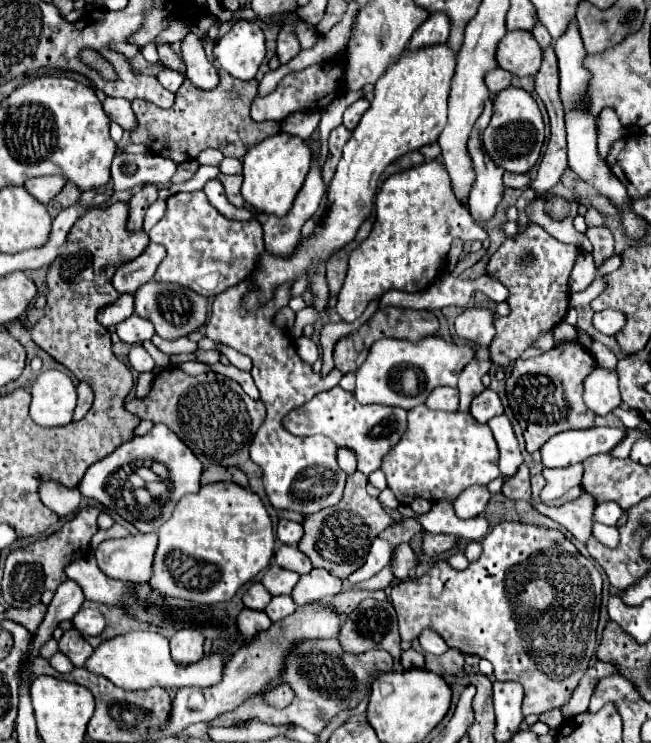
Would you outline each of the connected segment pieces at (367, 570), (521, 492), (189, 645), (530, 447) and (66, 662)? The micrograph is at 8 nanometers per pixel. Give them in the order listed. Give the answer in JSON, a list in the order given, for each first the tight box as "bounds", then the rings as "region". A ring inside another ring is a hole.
[{"bounds":[348,539,394,585],"region":[[[374,539],[372,547],[370,547],[370,553],[368,553],[368,557],[366,557],[366,563],[364,563],[358,571],[354,571],[354,573],[348,577],[348,581],[350,581],[352,585],[356,585],[356,583],[366,581],[366,579],[370,579],[372,575],[376,575],[380,569],[384,569],[384,567],[390,563],[392,549],[394,549],[394,547],[392,547],[390,543],[386,543],[386,541],[382,541],[382,539]]]},{"bounds":[502,463,530,501],"region":[[[522,463],[522,467],[516,471],[516,475],[512,479],[504,479],[502,485],[502,493],[508,499],[524,499],[530,501],[530,475],[528,475],[528,467]]]},{"bounds":[170,627,204,663],"region":[[[194,627],[190,629],[180,629],[176,635],[170,639],[170,651],[176,663],[194,663],[204,655],[204,635],[202,631],[196,631]]]},{"bounds":[506,343,596,451],"region":[[[572,343],[550,349],[530,359],[518,359],[506,379],[508,403],[524,431],[526,451],[538,451],[550,437],[566,429],[588,429],[594,425],[594,413],[582,401],[582,383],[596,367],[594,357],[580,345]]]},{"bounds":[50,651,74,673],"region":[[[58,651],[58,653],[50,659],[50,665],[52,665],[58,673],[68,673],[68,671],[72,671],[72,669],[74,669],[72,661],[70,661],[62,651]]]}]

